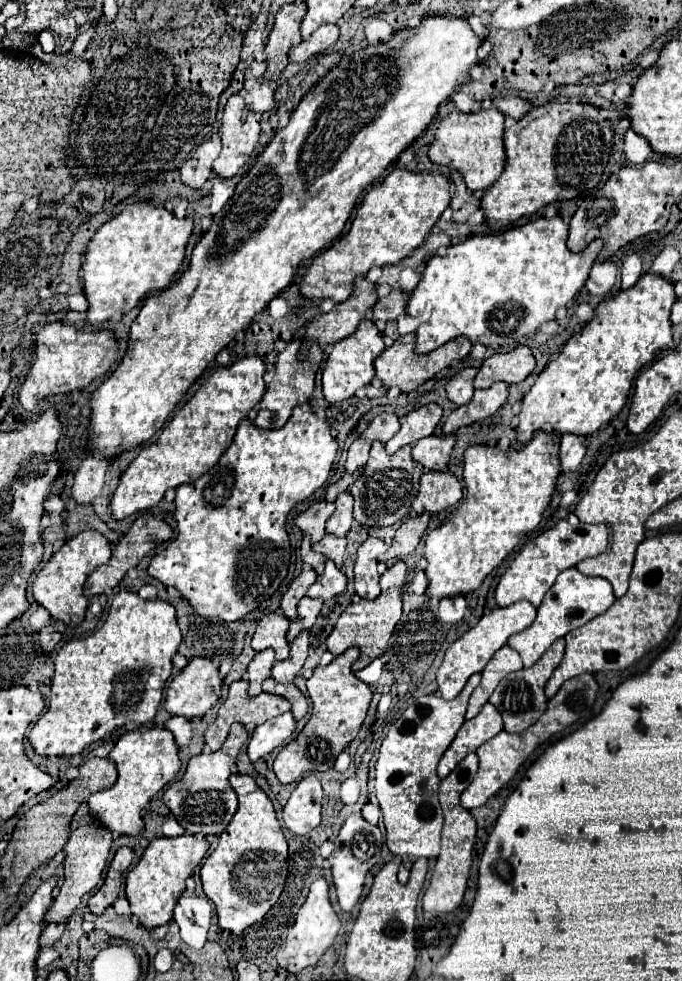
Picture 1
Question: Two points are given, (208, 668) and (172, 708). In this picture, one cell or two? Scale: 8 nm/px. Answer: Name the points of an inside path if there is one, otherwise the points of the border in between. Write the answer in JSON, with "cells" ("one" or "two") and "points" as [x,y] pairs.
{"cells":"one","points":[[194,689]]}

